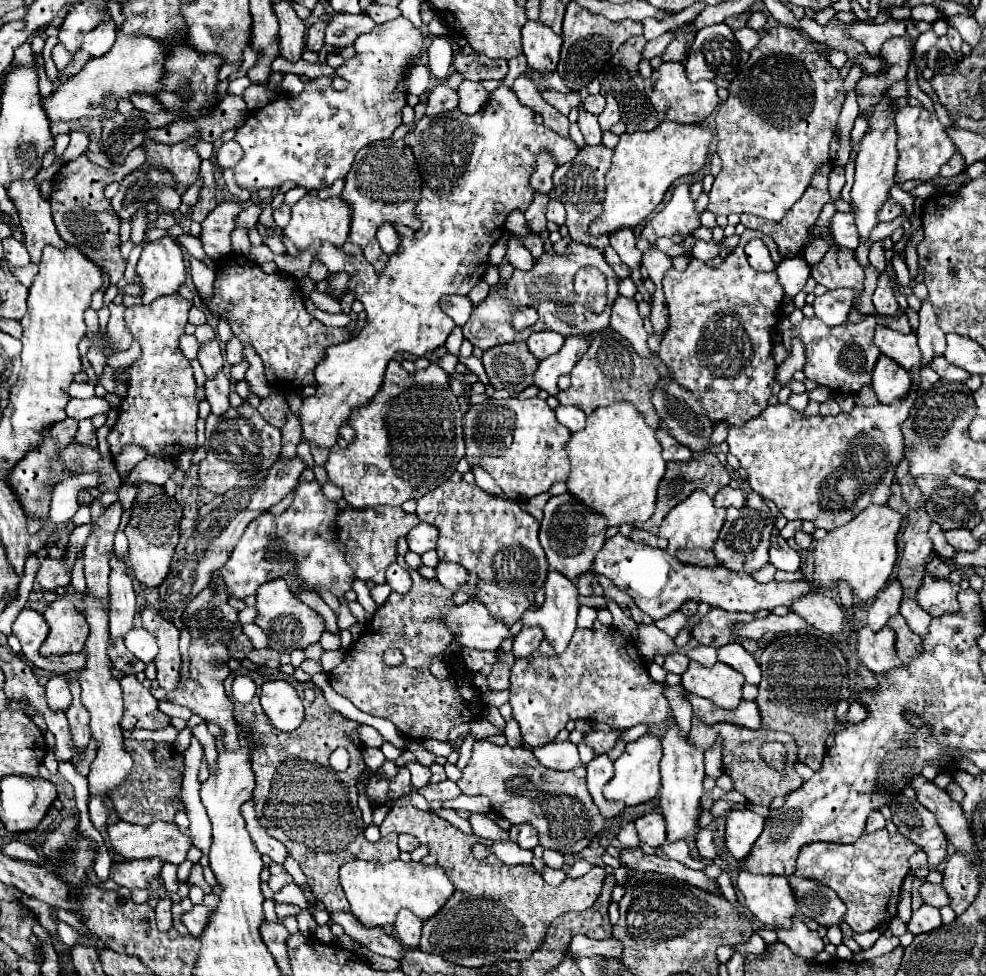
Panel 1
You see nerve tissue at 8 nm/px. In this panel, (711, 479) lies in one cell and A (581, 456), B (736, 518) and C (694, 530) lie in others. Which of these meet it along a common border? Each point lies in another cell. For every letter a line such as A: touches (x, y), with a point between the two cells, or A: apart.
A: touches (655, 498)
B: apart
C: touches (680, 503)

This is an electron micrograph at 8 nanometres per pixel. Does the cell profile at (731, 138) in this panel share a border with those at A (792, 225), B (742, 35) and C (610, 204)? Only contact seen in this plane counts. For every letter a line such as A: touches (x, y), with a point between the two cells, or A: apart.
A: touches (791, 206)
B: touches (756, 45)
C: touches (713, 136)

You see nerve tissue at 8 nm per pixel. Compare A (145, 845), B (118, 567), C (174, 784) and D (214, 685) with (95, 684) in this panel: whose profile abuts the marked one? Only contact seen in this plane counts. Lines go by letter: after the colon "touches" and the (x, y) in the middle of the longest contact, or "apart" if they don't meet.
A: touches (106, 835)
B: touches (107, 622)
C: touches (129, 772)
D: apart

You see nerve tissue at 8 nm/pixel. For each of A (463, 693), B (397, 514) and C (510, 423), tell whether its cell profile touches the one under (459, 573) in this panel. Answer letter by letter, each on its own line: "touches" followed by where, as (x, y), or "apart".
A: touches (444, 585)
B: apart
C: apart

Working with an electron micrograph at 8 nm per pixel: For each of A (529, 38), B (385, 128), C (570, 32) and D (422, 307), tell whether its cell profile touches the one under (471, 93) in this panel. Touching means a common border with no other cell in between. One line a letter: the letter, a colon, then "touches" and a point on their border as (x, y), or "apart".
A: apart
B: apart
C: apart
D: touches (475, 112)

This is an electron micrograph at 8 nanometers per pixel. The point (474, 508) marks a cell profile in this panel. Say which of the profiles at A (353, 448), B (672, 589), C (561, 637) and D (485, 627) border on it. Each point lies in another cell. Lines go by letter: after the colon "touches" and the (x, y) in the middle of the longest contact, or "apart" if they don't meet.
A: touches (433, 489)
B: apart
C: touches (525, 610)
D: touches (493, 614)

